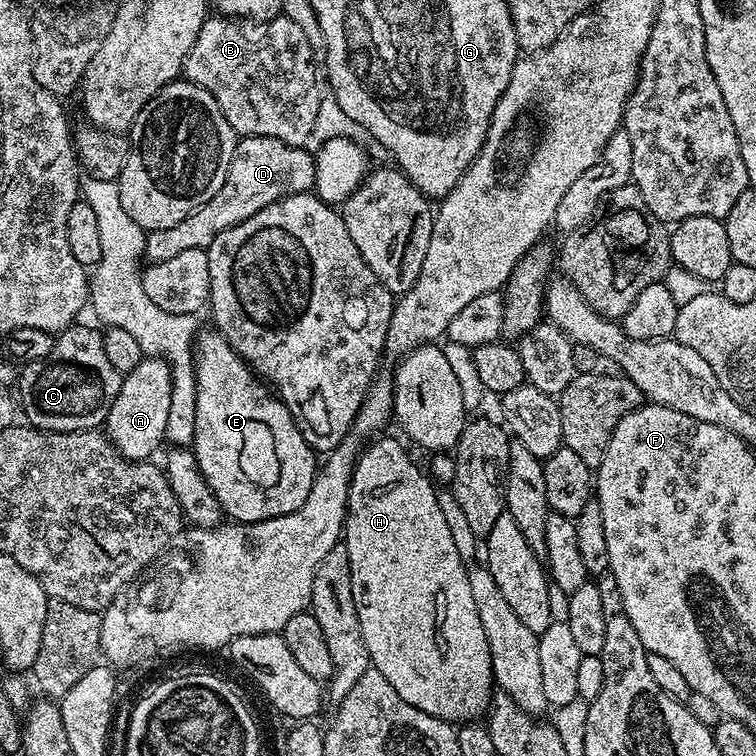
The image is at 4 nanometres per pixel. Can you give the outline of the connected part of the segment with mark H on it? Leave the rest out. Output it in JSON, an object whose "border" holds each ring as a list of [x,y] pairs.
{"border":[[[380,440],[369,443],[360,453],[356,468],[352,471],[352,481],[348,487],[348,519],[344,522],[342,547],[348,555],[348,565],[352,571],[352,593],[362,626],[364,641],[368,646],[370,664],[375,671],[384,675],[386,682],[406,698],[406,702],[421,708],[426,714],[449,722],[476,722],[489,711],[494,700],[494,677],[492,675],[492,651],[488,645],[488,632],[484,629],[482,608],[476,605],[476,592],[472,589],[472,580],[468,577],[466,562],[460,557],[454,534],[448,525],[446,514],[440,505],[441,497],[436,496],[437,485],[423,467],[412,461],[412,456],[396,440]]]}

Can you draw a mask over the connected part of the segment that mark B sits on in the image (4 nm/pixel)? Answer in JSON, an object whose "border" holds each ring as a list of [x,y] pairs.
{"border":[[[212,14],[205,19],[202,30],[184,60],[183,75],[199,88],[205,88],[218,102],[226,122],[235,130],[237,137],[265,136],[278,138],[295,148],[303,148],[313,139],[319,106],[326,97],[320,89],[322,72],[316,69],[314,43],[305,31],[288,16],[275,16],[267,22],[245,22]]]}

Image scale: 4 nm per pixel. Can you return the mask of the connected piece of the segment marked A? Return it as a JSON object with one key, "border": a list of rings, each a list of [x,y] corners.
{"border":[[[158,356],[138,362],[132,372],[123,377],[120,392],[114,398],[106,421],[106,435],[113,446],[128,460],[148,460],[159,444],[165,443],[166,424],[170,422],[172,405],[172,366]]]}

